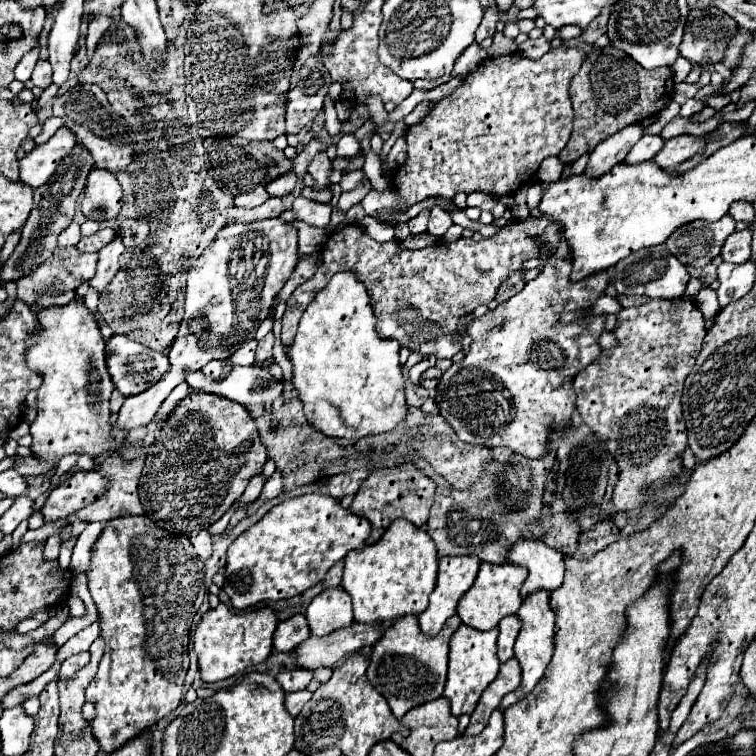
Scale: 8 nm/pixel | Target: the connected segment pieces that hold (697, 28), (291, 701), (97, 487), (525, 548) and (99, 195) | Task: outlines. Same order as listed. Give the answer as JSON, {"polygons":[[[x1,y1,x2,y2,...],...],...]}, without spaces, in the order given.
{"polygons":[[[693,8,679,46,681,56,693,64,717,64,723,60,729,40,737,34,737,30,737,22,729,14,717,8]],[[297,690,297,692,289,692,287,694,287,698,285,698,285,708,289,710,289,714,291,716,297,716,299,712,301,712,301,708,303,708,303,704,307,702,307,700,311,700,311,692,309,690]],[[79,470,61,486,57,486,43,506,45,522,67,518,87,504,103,498,107,492,107,478,101,470]],[[519,540,509,552,509,562,523,564,529,570,525,586,521,588,521,598,527,598,539,590,553,592,563,584,563,554,559,550,551,550,543,542]],[[93,168,87,178,85,198,83,198,83,214,91,220,109,220,115,218,121,208,121,186,115,174,107,170]]]}

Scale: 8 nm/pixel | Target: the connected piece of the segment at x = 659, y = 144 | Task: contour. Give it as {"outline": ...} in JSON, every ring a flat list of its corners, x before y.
{"outline":[[645,134,633,148,631,152,627,154,625,162,643,162,647,158,653,158,661,148,663,148,665,140,661,136,651,136,651,134]]}

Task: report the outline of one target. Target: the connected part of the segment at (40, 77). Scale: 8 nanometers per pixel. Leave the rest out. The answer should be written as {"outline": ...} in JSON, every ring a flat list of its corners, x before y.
{"outline":[[39,60,33,68,31,82,39,88,47,88,51,84,51,64,47,60]]}

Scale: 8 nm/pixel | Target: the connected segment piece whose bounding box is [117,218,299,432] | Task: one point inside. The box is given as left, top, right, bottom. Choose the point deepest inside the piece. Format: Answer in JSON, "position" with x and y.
{"position":[231,286]}

